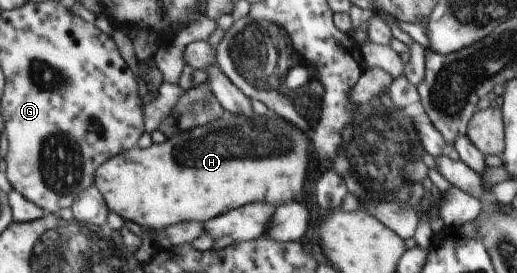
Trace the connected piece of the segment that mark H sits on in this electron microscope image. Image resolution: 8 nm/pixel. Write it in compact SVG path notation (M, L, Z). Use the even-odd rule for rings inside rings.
M267 111L266 115L246 118L226 112L221 118L177 132L161 143L147 148L134 147L109 158L98 167L93 185L100 191L108 211L119 215L124 222L139 224L149 231L161 231L179 222L207 221L245 206L249 201L267 201L275 207L281 206L281 201L293 199L299 193L307 155L309 140L306 135L275 113Z

